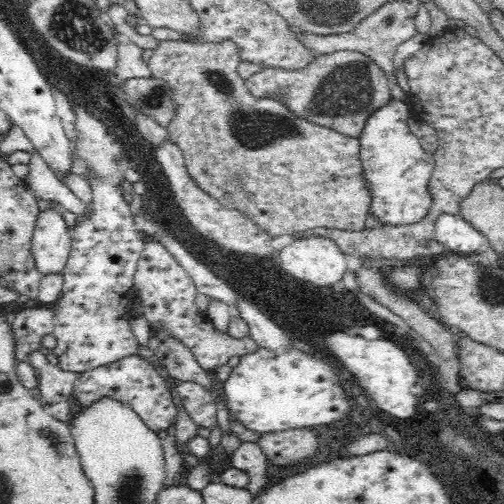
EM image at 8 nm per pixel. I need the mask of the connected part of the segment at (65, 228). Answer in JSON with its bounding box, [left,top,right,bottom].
[31,208,72,274]

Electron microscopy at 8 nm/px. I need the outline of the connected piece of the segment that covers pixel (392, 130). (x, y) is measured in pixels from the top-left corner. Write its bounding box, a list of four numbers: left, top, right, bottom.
[356,99,433,227]

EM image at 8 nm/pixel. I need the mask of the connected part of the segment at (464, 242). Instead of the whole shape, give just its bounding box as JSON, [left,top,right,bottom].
[432,215,487,254]

